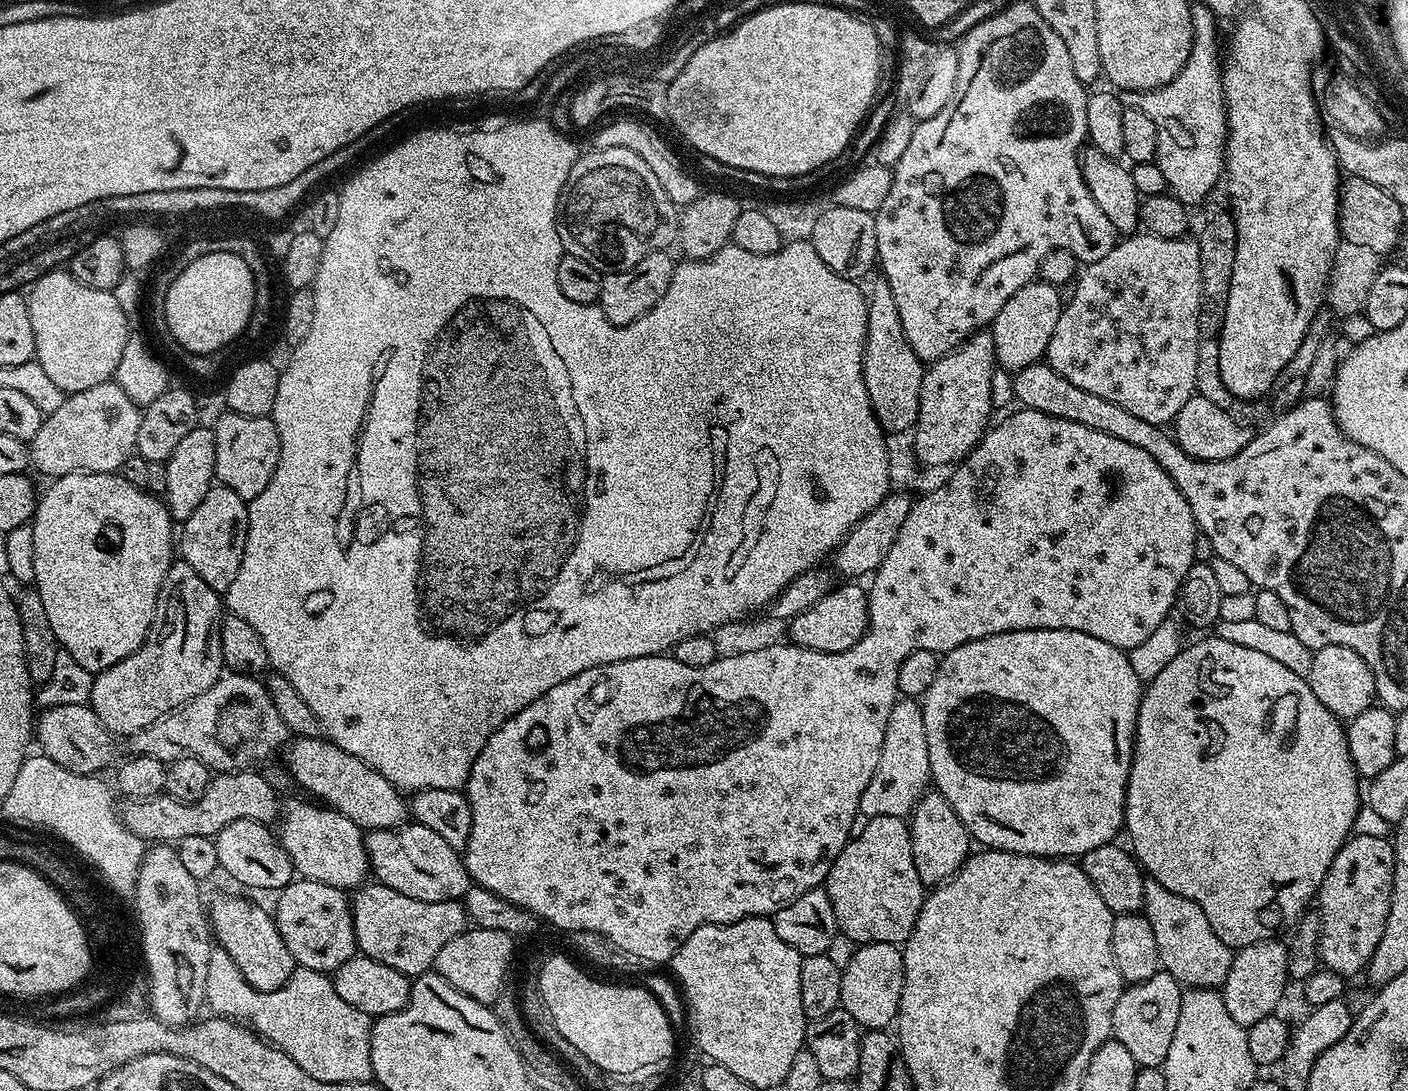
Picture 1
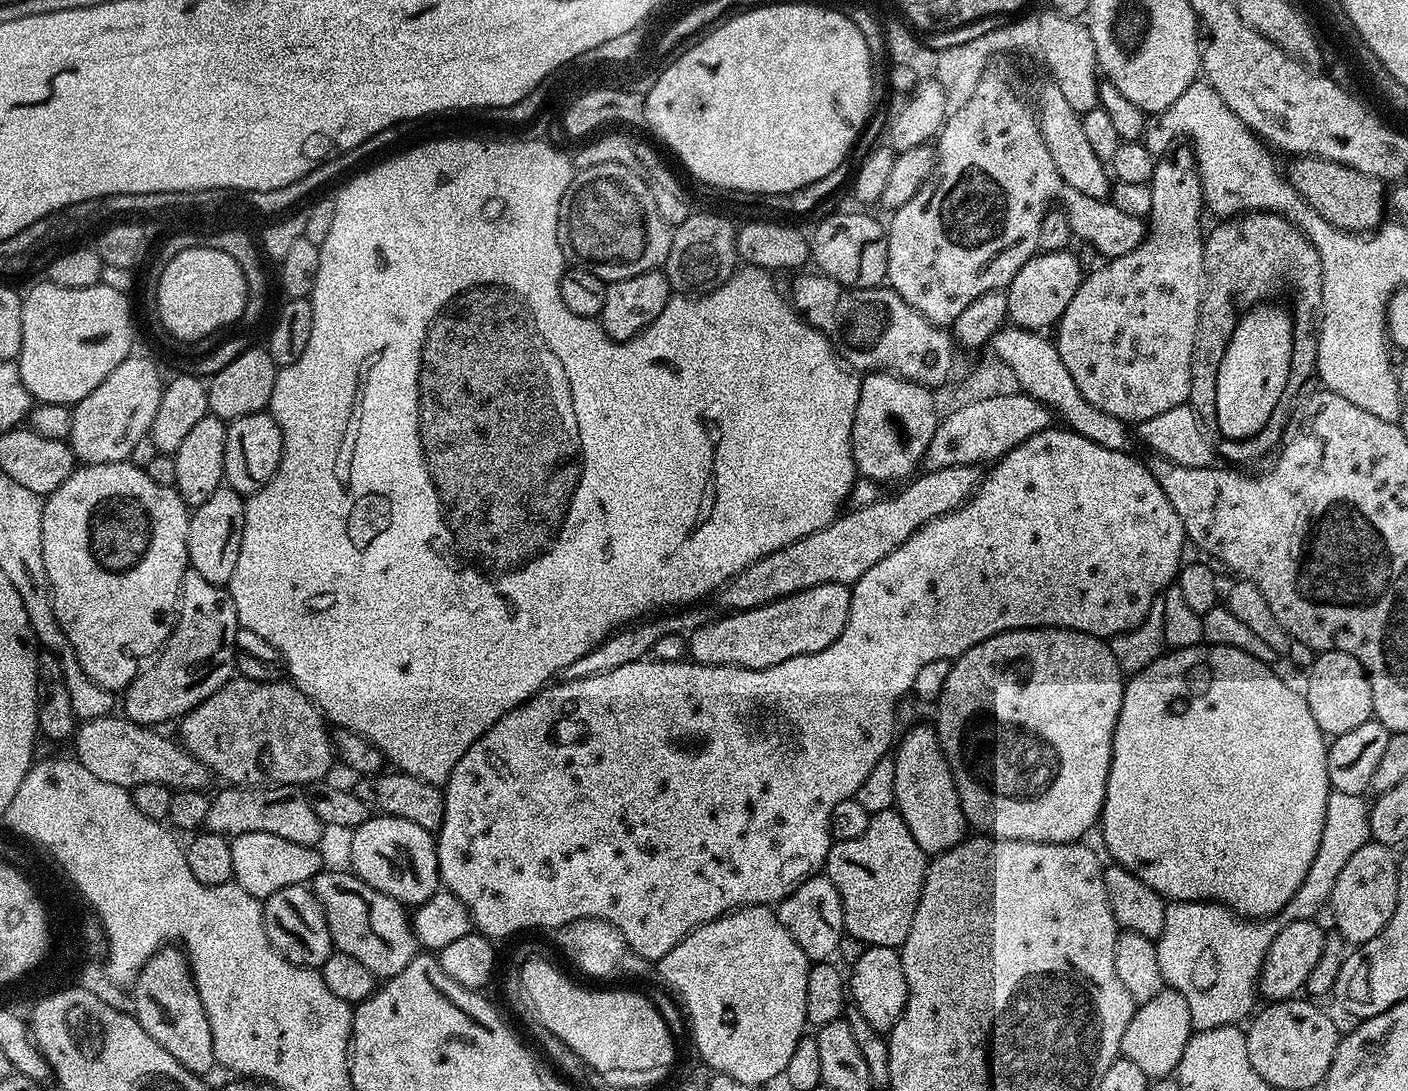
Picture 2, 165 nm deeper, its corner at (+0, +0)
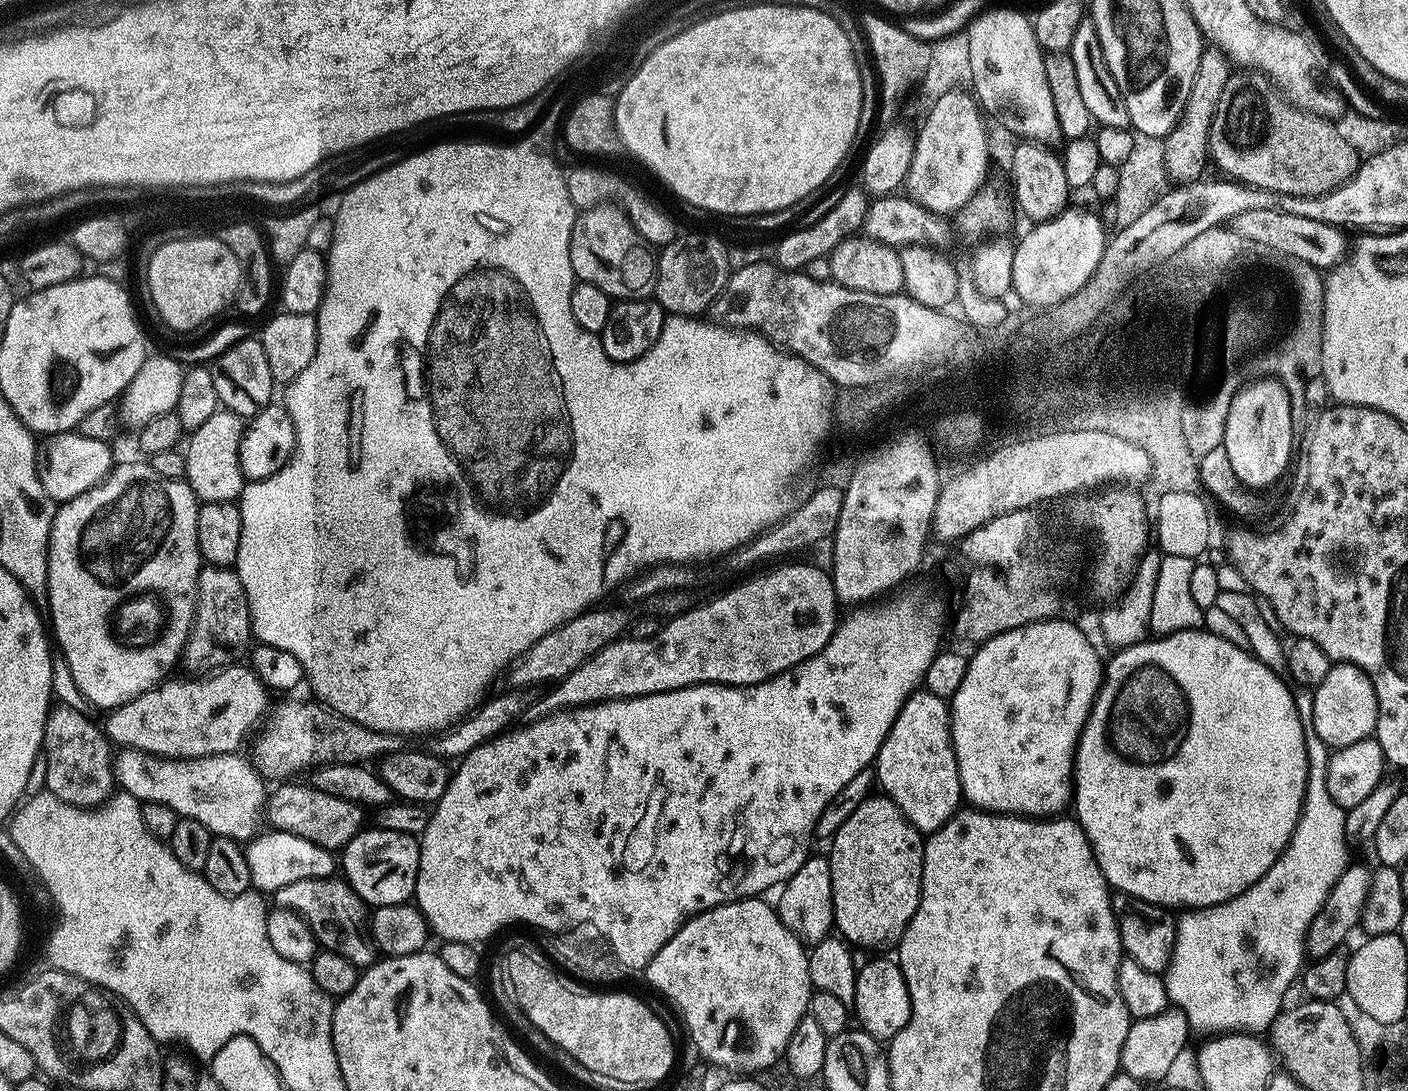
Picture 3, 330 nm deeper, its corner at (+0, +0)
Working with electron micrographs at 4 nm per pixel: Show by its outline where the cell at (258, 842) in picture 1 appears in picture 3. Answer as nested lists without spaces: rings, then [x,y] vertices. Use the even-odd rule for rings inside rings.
[[[261,831],[247,841],[246,851],[252,888],[261,894],[274,894],[282,890],[282,886],[290,886],[290,882],[302,882],[302,878],[329,878],[338,868],[333,849],[306,842],[306,838],[289,832]]]

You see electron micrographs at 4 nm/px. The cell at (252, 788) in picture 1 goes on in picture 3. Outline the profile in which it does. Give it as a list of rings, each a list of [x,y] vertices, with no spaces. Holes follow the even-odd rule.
[[[280,782],[266,796],[266,824],[277,832],[298,834],[298,838],[306,838],[306,842],[314,842],[323,848],[343,850],[355,836],[365,827],[365,809],[354,802],[346,802],[346,798],[334,798],[334,794],[326,794],[313,788],[311,783]]]

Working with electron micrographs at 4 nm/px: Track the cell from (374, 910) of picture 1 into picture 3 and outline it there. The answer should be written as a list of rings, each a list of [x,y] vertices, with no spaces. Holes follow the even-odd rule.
[[[302,878],[302,882],[290,882],[274,893],[274,900],[281,908],[290,908],[303,916],[316,936],[321,949],[350,958],[363,970],[375,964],[378,949],[370,931],[370,912],[362,898],[343,878]]]

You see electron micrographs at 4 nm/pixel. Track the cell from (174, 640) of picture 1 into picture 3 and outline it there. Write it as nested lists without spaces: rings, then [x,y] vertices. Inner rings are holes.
[[[204,564],[196,583],[196,618],[192,621],[192,632],[184,647],[182,668],[188,674],[211,674],[227,668],[240,655],[247,653],[252,635],[252,615],[248,613],[246,590],[238,578],[235,567],[219,568]]]

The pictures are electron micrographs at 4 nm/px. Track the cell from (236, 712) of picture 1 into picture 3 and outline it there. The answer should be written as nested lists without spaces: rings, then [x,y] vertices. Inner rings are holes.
[[[284,698],[281,699],[284,700],[281,704],[271,705],[262,727],[255,733],[257,736],[252,744],[250,759],[265,781],[284,782],[289,778],[299,777],[296,776],[299,772],[307,773],[313,765],[335,763],[367,765],[379,757],[388,755],[389,752],[405,751],[405,737],[375,732],[358,722],[345,720],[331,708],[311,699],[310,701],[288,699],[292,698]]]

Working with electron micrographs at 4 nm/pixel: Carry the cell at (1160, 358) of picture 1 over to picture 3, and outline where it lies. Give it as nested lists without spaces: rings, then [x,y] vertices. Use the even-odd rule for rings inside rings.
[[[1201,51],[1198,74],[1194,74],[1194,86],[1190,90],[1190,98],[1182,110],[1179,122],[1162,140],[1164,143],[1164,171],[1169,181],[1172,179],[1172,182],[1177,185],[1187,185],[1193,181],[1199,181],[1205,175],[1205,173],[1203,174],[1204,167],[1210,164],[1211,122],[1229,75],[1230,66],[1219,52]]]

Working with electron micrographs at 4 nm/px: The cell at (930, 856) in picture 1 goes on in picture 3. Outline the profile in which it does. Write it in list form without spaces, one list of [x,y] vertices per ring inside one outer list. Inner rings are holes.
[[[917,690],[912,693],[912,696],[902,706],[902,710],[898,710],[898,718],[894,722],[894,726],[890,726],[890,734],[886,734],[886,742],[882,742],[880,752],[876,755],[874,761],[874,776],[882,787],[883,795],[889,796],[892,801],[898,806],[898,810],[902,810],[902,814],[909,822],[918,829],[921,834],[931,834],[936,832],[948,821],[951,816],[955,816],[962,808],[962,793],[960,790],[960,775],[958,774],[958,762],[954,754],[954,746],[952,745],[952,725],[950,723],[950,708],[949,705],[934,694]]]

